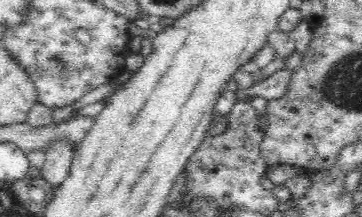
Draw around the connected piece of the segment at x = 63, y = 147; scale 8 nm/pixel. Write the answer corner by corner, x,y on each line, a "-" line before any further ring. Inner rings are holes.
62,140
54,142
54,145
51,145
51,148
44,152
45,161
40,170
44,180
51,187
54,187
55,191
69,175
75,153
74,148
75,146
69,140
67,142

